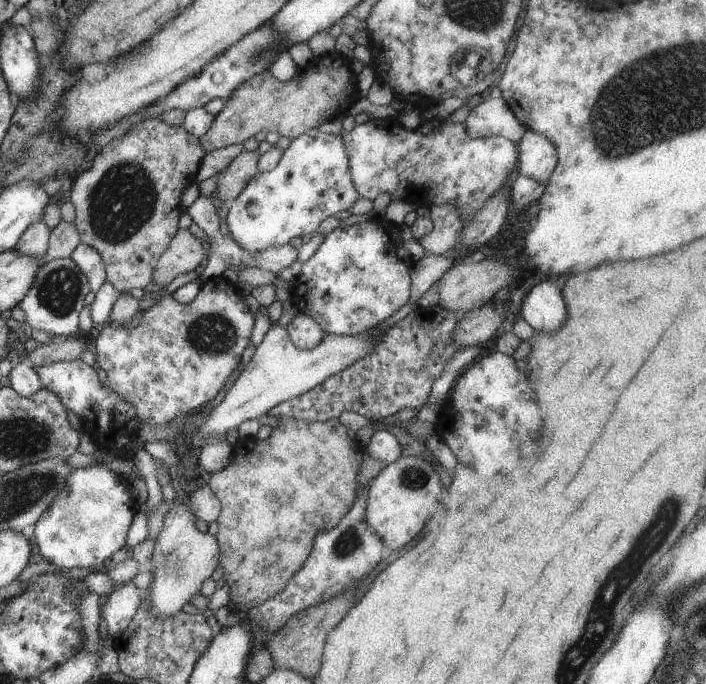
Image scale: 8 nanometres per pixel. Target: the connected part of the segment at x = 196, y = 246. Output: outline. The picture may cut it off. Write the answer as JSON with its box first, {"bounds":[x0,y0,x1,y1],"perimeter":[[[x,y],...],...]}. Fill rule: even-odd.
{"bounds":[152,229,207,291],"perimeter":[[[178,229],[158,258],[152,281],[163,291],[178,274],[198,268],[206,253],[207,246],[202,240],[194,237],[189,229]]]}

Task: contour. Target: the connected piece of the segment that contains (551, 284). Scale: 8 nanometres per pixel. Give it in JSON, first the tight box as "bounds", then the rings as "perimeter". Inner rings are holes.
{"bounds":[521,280,566,332],"perimeter":[[[544,280],[532,287],[522,302],[521,318],[536,331],[554,332],[566,320],[562,290],[555,280]]]}

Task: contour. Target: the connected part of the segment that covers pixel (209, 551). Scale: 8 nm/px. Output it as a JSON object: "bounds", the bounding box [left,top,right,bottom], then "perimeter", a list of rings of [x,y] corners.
{"bounds":[146,494,219,616],"perimeter":[[[184,494],[184,500],[172,503],[172,508],[164,516],[162,530],[156,536],[154,552],[151,560],[154,562],[152,568],[152,582],[146,590],[150,612],[154,616],[172,616],[178,610],[184,608],[192,596],[200,594],[202,584],[212,576],[212,572],[219,566],[219,544],[216,537],[209,533],[198,531],[196,528],[196,516],[192,514],[188,506],[190,496]]]}

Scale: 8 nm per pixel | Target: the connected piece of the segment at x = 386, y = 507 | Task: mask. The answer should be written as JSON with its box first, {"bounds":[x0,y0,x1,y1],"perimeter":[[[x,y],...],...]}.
{"bounds":[365,456,442,552],"perimeter":[[[413,456],[400,457],[374,477],[368,488],[365,520],[383,542],[387,552],[403,548],[420,534],[426,520],[436,512],[442,489],[436,468],[430,462]]]}

